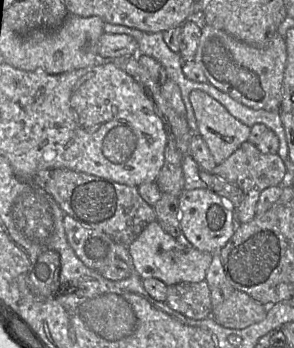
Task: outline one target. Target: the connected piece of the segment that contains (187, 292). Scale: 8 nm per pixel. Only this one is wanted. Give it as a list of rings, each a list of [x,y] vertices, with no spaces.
[[[204,279],[197,283],[178,283],[167,288],[166,304],[173,310],[191,319],[211,316],[211,293]]]

